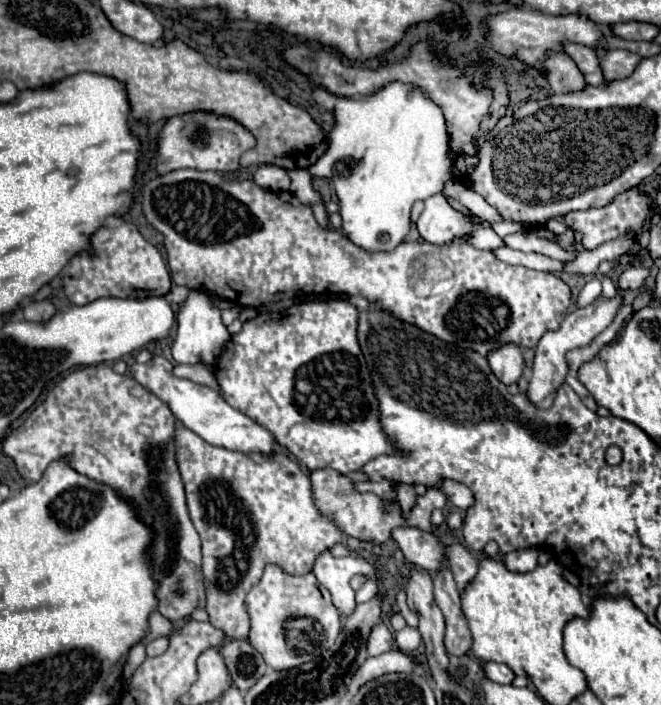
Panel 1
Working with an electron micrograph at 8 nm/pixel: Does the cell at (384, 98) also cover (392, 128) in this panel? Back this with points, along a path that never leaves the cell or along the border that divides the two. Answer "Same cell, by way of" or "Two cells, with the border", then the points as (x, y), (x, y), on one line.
Same cell, by way of (398, 126)

